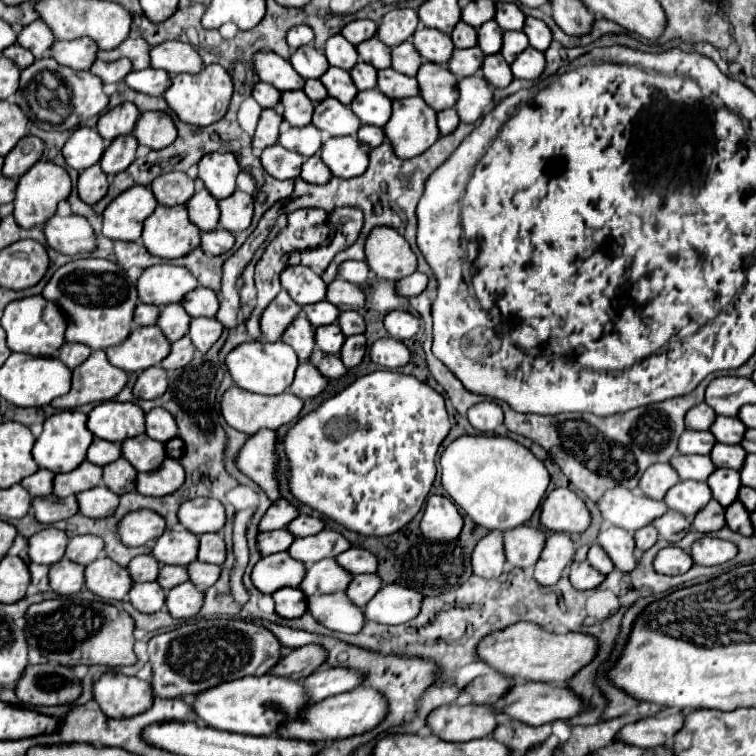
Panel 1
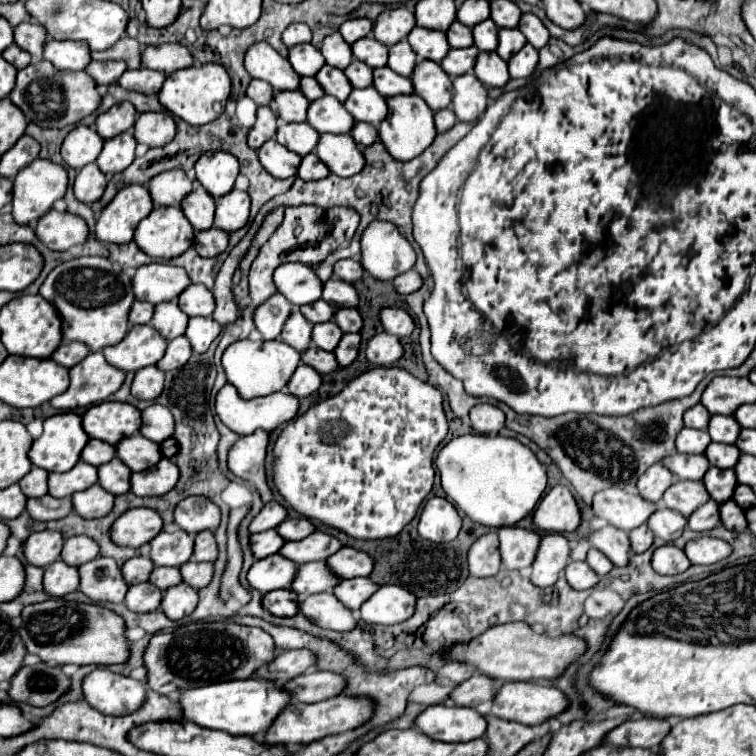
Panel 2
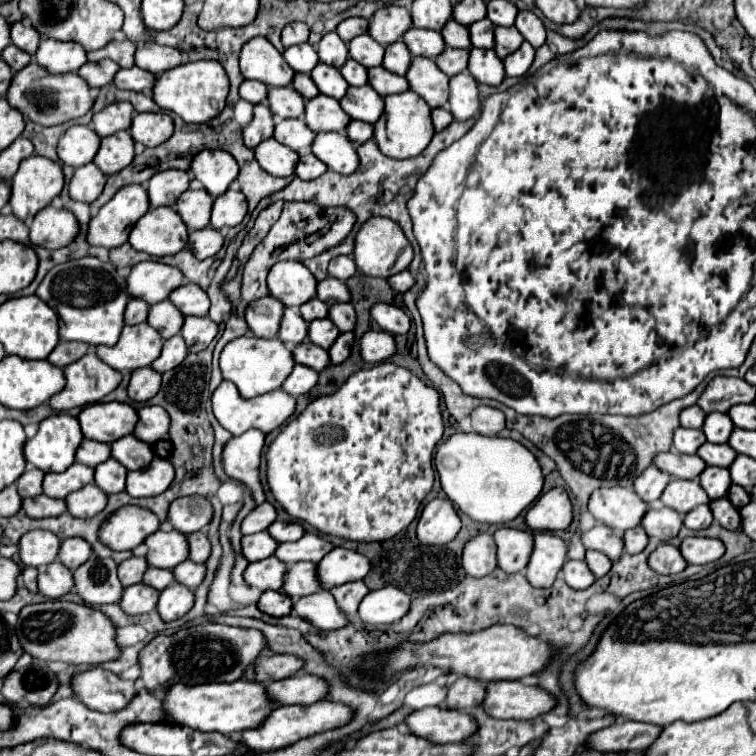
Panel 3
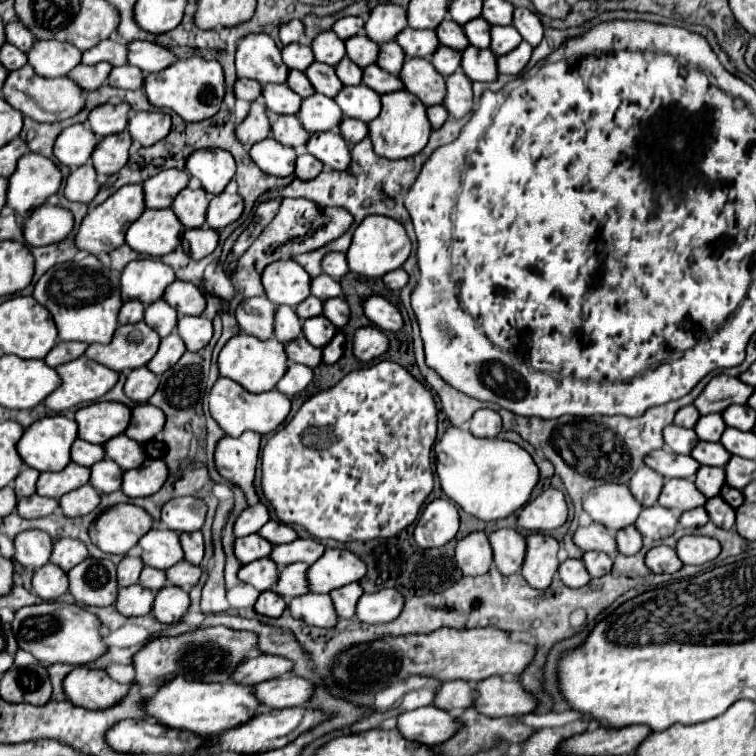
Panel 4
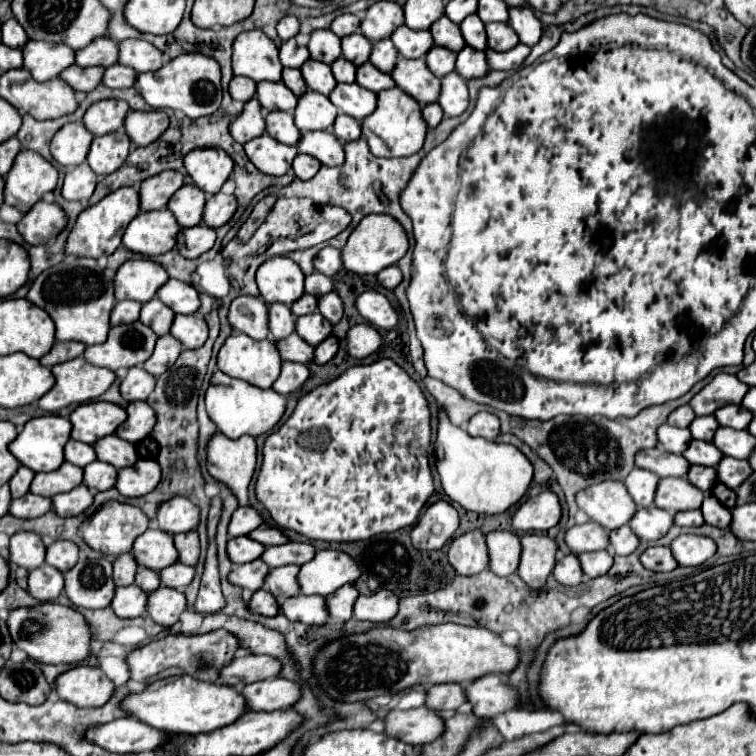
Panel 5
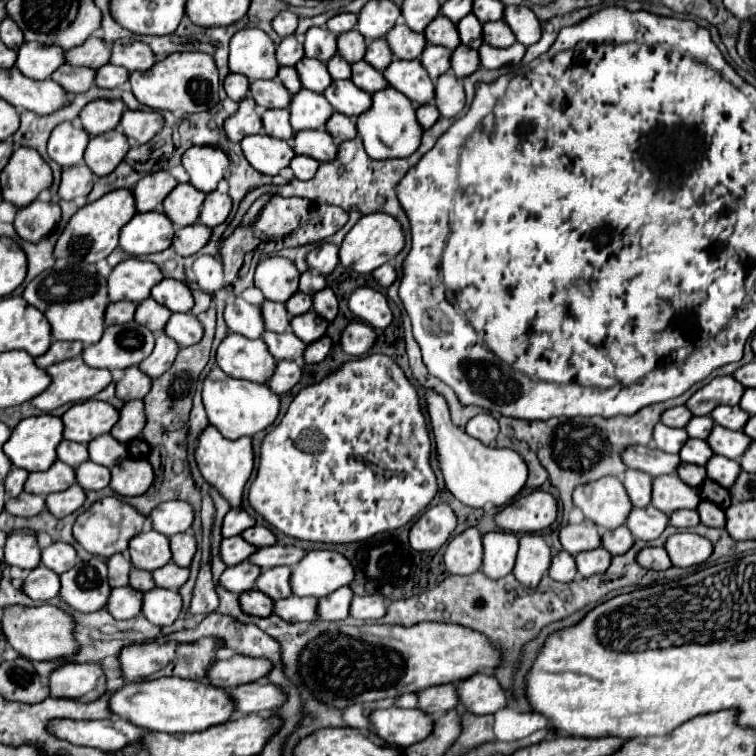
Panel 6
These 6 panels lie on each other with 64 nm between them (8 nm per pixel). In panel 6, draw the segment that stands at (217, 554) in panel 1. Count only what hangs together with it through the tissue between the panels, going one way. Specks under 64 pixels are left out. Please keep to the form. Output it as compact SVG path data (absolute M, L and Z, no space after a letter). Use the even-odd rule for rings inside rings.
M182 532L182 534L174 534L170 536L170 548L172 548L172 562L178 566L190 566L194 554L196 554L196 538L194 532Z

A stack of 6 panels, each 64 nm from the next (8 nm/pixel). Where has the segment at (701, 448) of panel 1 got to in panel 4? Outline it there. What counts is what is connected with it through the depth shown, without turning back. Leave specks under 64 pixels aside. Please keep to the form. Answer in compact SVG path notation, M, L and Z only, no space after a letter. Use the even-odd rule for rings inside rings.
M674 424L664 430L664 440L666 440L666 446L676 454L690 454L694 444L698 444L698 436L694 430L678 428Z

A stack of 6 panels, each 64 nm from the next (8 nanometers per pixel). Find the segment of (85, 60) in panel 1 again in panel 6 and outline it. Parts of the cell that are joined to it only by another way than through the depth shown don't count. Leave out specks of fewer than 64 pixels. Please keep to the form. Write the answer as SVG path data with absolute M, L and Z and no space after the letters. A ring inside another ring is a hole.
M24 42L18 50L16 68L32 80L50 78L56 72L56 68L60 68L62 64L66 64L64 50L54 44L48 46L48 44Z

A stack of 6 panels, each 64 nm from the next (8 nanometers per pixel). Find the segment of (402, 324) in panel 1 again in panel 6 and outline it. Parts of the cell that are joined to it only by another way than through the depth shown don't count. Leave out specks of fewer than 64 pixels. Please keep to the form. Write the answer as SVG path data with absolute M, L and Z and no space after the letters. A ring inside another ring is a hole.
M358 288L350 296L348 306L362 322L374 328L386 328L392 324L392 310L386 296L372 288Z

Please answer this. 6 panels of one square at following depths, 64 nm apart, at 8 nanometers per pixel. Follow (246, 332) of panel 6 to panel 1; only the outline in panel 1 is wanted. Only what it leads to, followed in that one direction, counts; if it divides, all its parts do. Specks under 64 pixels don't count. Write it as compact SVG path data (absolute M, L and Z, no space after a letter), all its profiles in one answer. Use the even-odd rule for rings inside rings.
M282 290L272 302L270 308L264 310L260 326L262 336L266 342L276 342L284 334L284 330L292 324L292 320L302 314L302 306L294 304L294 300L288 296L286 290Z

